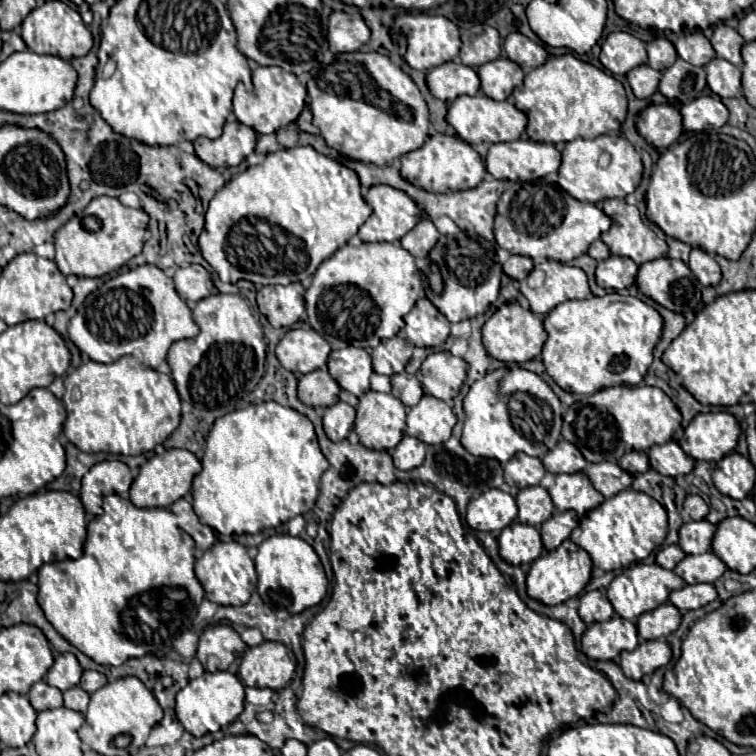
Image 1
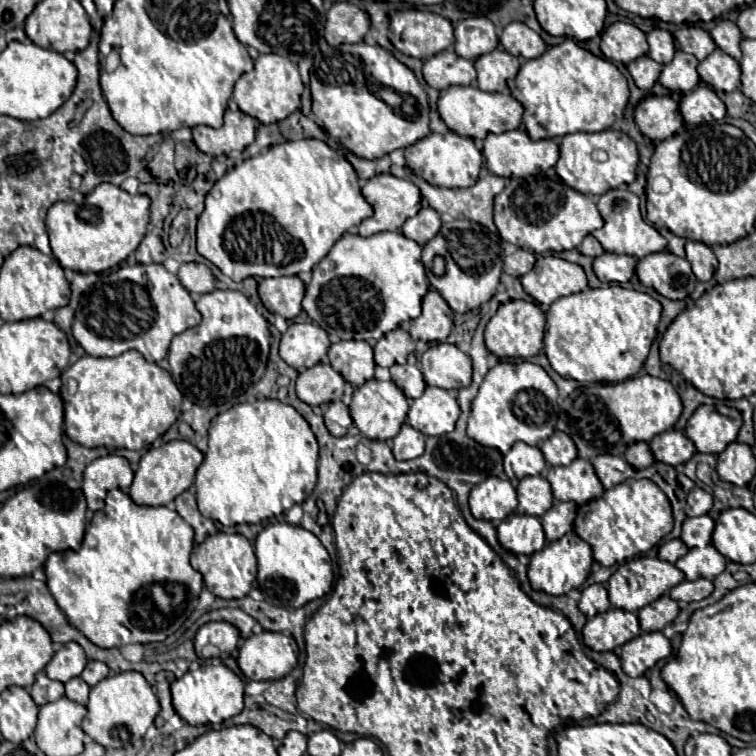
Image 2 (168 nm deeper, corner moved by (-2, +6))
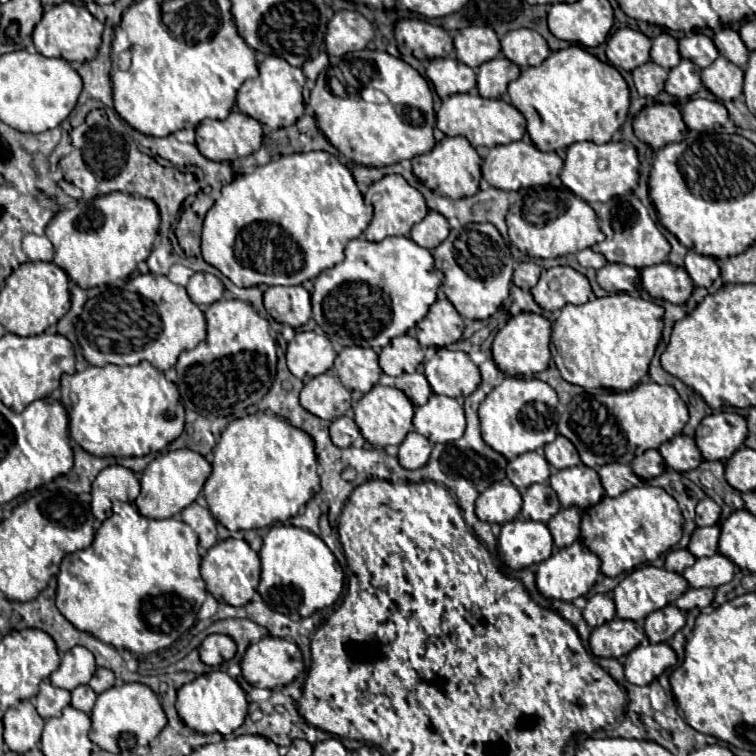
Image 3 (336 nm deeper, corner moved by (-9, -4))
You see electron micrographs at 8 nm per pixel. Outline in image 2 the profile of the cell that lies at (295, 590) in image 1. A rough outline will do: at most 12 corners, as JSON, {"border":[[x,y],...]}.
{"border":[[290,523],[256,537],[258,589],[298,609],[332,590],[320,539]]}

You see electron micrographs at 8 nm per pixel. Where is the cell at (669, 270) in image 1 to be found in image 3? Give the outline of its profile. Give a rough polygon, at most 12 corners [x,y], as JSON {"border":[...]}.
{"border":[[669,261],[641,269],[651,297],[683,305],[693,293],[687,271]]}

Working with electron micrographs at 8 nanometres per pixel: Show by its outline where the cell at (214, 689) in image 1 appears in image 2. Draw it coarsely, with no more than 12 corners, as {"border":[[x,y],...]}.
{"border":[[222,663],[172,683],[190,725],[222,723],[244,707],[244,683]]}

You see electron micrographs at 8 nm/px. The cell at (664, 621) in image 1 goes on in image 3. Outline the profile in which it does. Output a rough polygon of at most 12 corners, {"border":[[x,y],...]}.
{"border":[[667,605],[645,619],[651,643],[669,641],[685,625],[685,613]]}

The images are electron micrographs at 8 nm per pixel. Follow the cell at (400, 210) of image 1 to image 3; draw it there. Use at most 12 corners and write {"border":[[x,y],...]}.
{"border":[[385,175],[365,193],[375,207],[365,231],[375,243],[409,235],[429,213],[401,175]]}

